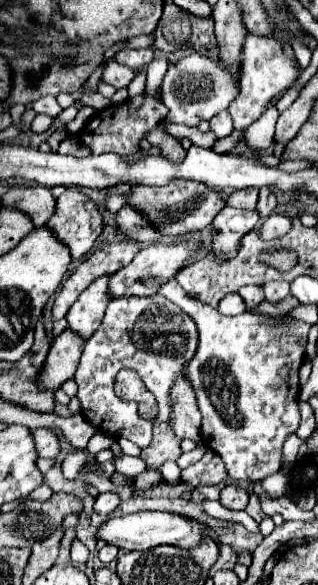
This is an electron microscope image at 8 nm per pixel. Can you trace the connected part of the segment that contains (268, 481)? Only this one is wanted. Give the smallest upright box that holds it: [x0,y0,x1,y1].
[262,470,288,497]

